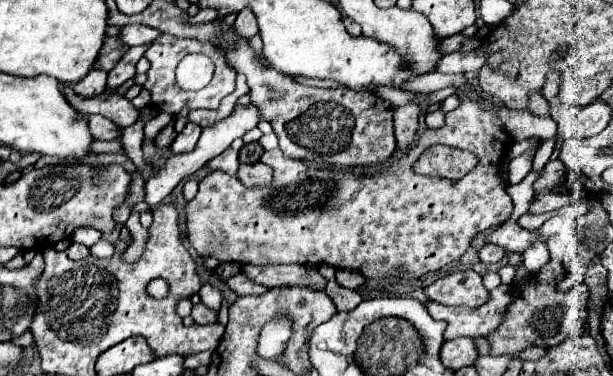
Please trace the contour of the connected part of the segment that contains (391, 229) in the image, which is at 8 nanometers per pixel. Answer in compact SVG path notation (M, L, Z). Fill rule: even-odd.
M457 91L457 95L463 99L461 107L457 107L455 111L449 111L447 117L445 117L445 125L441 129L425 129L425 133L417 139L417 143L397 161L393 163L391 167L385 169L385 173L375 173L371 177L363 177L363 175L355 175L351 171L339 171L339 169L315 169L315 167L307 167L303 161L299 159L291 159L291 157L285 157L281 153L281 149L271 149L271 151L265 151L261 155L261 161L267 163L271 169L273 169L273 181L269 185L261 185L261 187L245 187L241 185L241 181L237 181L233 175L225 175L223 171L211 171L207 173L201 181L199 181L199 193L195 195L193 201L189 201L185 205L185 215L187 215L187 239L191 243L191 247L199 253L199 255L215 255L221 251L221 247L225 249L227 257L225 259L231 259L231 261L239 261L239 263L253 263L253 265L277 265L277 263L297 263L297 265L331 265L335 269L353 269L353 271L359 271L367 281L369 279L387 279L391 275L395 277L401 277L401 279L419 279L421 275L425 275L427 271L437 271L441 267L445 267L447 263L451 261L457 261L469 247L471 239L489 229L489 227L497 227L497 225L503 225L511 211L513 211L513 201L511 197L507 195L507 191L501 187L499 183L499 173L501 173L501 157L507 157L507 149L511 149L511 135L505 131L505 125L499 121L499 117L491 111L485 111L481 109L477 103L473 103L469 97L465 97L463 91ZM435 143L443 143L443 145L451 145L451 147L457 147L457 149L467 149L471 153L475 153L479 157L479 165L473 173L465 175L461 181L445 181L445 179L439 179L439 177L423 177L423 175L415 175L413 173L413 163L417 161L417 157L431 145Z

